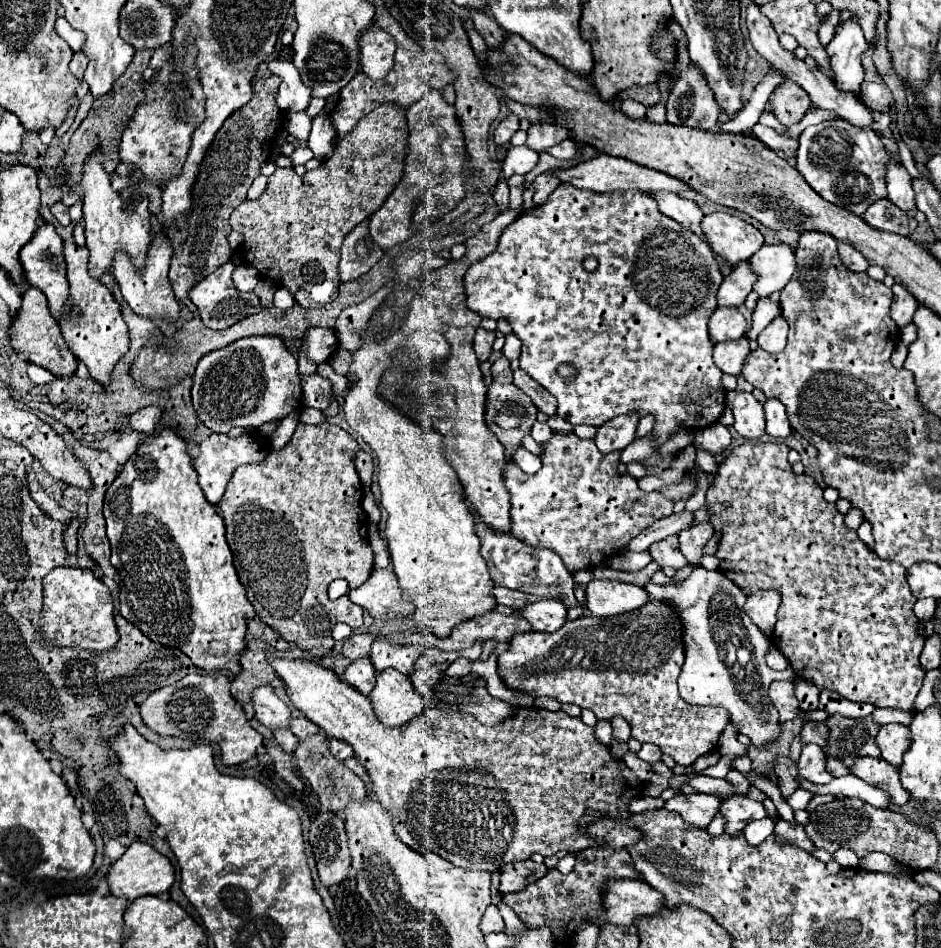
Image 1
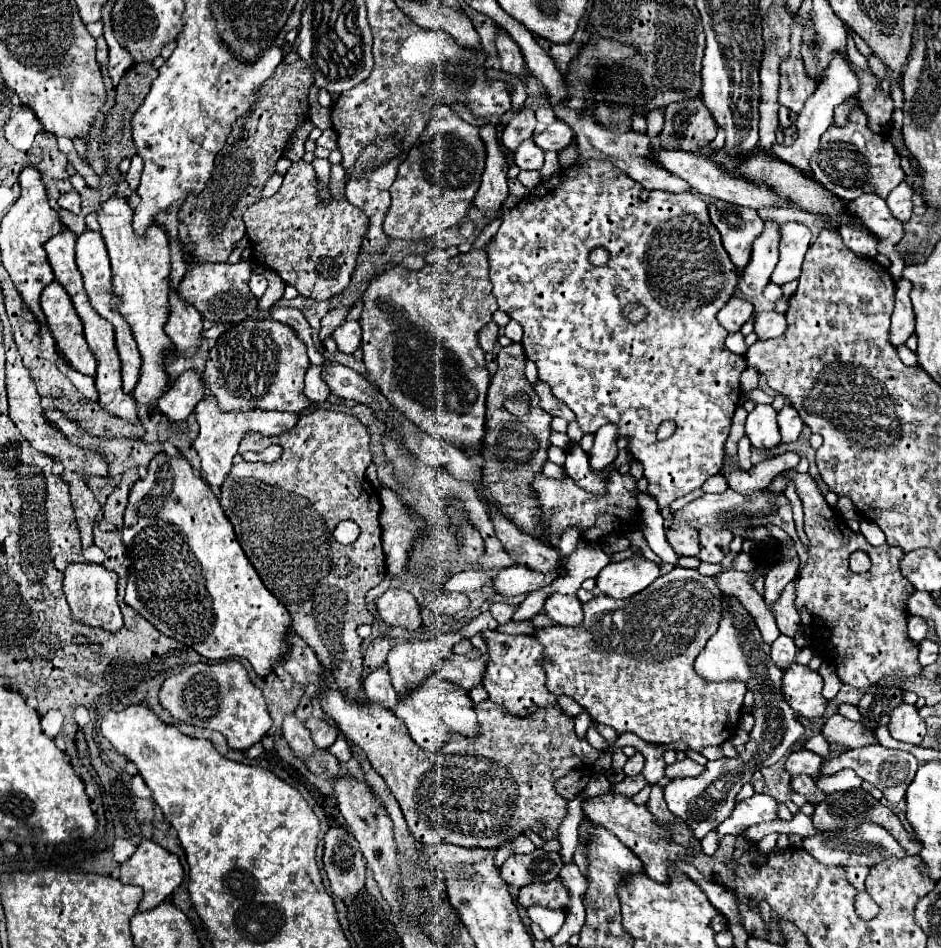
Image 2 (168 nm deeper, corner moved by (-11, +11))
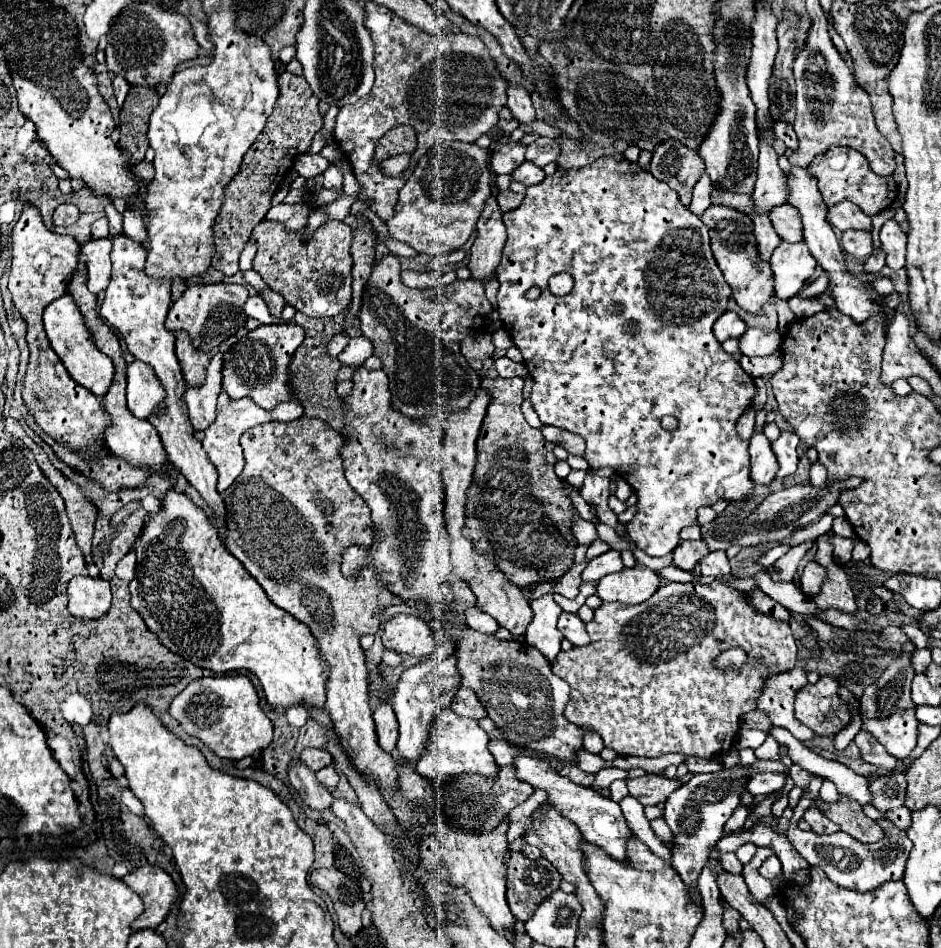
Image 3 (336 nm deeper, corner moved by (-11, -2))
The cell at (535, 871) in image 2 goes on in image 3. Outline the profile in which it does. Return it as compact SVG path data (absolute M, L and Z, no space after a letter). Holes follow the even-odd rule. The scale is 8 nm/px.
M507 852L507 904L517 920L525 922L525 918L529 918L535 908L559 888L559 882L561 874L545 858L529 860L521 852Z

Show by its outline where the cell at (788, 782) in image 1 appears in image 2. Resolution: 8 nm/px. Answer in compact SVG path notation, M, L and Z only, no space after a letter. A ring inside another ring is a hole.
M795 775L795 777L791 777L791 789L793 789L795 793L803 795L803 797L805 797L809 803L813 803L813 805L817 805L819 801L825 799L825 793L821 793L821 791L815 787L813 777L809 777L809 775Z

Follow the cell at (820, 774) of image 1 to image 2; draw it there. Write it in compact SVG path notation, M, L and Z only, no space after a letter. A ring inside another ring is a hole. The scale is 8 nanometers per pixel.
M799 749L799 751L793 751L793 753L787 757L785 769L787 769L791 775L805 773L805 775L811 775L811 777L819 777L821 767L823 767L823 761L825 761L825 759L819 757L817 753L809 751L809 749Z

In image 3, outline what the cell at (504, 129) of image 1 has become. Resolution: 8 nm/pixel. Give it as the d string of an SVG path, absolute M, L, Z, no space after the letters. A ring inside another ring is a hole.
M517 142L499 144L491 152L489 166L495 174L513 174L513 170L523 164L523 160L525 160L523 154L525 154L525 146L521 146Z

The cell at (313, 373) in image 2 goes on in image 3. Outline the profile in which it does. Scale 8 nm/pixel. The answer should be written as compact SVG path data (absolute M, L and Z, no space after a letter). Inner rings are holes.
M353 336L351 342L345 346L345 350L339 354L339 362L341 362L343 366L357 368L357 366L361 366L369 356L373 356L373 344L371 344L371 340L363 338L363 336Z

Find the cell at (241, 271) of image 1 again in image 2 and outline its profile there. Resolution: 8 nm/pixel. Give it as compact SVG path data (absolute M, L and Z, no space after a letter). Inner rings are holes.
M253 273L251 279L249 279L249 289L253 291L255 297L261 297L261 295L265 293L265 289L267 289L267 281L265 281L265 277L263 277L261 273Z

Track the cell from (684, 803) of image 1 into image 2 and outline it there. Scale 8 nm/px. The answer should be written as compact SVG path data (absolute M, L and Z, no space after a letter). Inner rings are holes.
M723 595L719 627L695 659L695 673L705 681L743 681L747 689L755 695L755 725L751 731L751 739L745 743L745 753L741 753L737 759L709 761L703 775L673 779L665 787L665 801L669 811L677 817L683 817L693 829L693 835L697 839L703 839L707 831L717 829L719 823L729 817L731 809L735 809L735 797L743 783L747 783L761 767L769 767L783 759L793 743L797 743L797 739L803 735L805 727L795 717L789 703L783 699L783 669L773 665L769 643L763 641L763 635L755 625L753 615L733 595Z

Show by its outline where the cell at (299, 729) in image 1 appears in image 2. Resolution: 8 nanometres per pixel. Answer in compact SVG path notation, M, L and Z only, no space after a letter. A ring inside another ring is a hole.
M309 717L305 721L305 727L311 731L311 739L315 741L315 745L319 749L327 749L331 743L335 743L339 731L335 729L335 725L331 725L329 721L321 719L321 717Z

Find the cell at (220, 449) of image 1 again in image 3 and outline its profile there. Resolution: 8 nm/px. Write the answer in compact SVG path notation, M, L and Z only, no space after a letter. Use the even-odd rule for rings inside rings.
M219 392L219 404L217 404L217 420L215 424L211 424L205 430L205 440L203 440L203 448L209 456L209 460L213 462L213 466L219 472L219 482L217 482L217 490L225 492L235 478L241 474L243 470L243 450L239 444L239 438L245 430L261 424L261 422L288 422L300 418L303 415L303 408L299 402L291 400L291 402L281 402L275 410L263 410L259 408L251 398L241 398L241 400L231 400L227 396L227 392Z

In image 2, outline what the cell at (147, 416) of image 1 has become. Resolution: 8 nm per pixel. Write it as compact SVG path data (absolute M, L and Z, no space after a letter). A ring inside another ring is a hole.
M187 371L179 375L169 389L159 397L159 411L169 421L185 421L195 405L203 399L205 385L197 371Z

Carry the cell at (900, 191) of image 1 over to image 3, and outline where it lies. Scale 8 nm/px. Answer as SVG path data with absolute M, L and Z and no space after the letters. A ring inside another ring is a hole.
M887 220L881 228L881 248L885 250L885 262L887 266L897 272L905 266L905 252L907 252L907 238L901 226L895 220Z

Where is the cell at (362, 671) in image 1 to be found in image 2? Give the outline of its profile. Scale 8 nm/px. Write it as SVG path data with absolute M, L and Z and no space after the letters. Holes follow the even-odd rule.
M385 665L383 667L377 667L373 673L369 673L363 679L363 689L365 689L365 695L371 701L381 701L391 711L397 705L397 693L395 693L395 689L391 685L389 671L387 671Z

